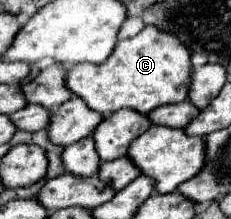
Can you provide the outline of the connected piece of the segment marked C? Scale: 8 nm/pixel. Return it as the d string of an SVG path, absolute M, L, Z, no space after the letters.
M146 25L138 35L124 39L112 51L112 57L100 65L80 63L66 75L66 85L72 93L82 97L86 105L102 115L118 109L136 109L150 113L168 103L188 99L192 83L192 51L172 33L164 33L156 25Z

